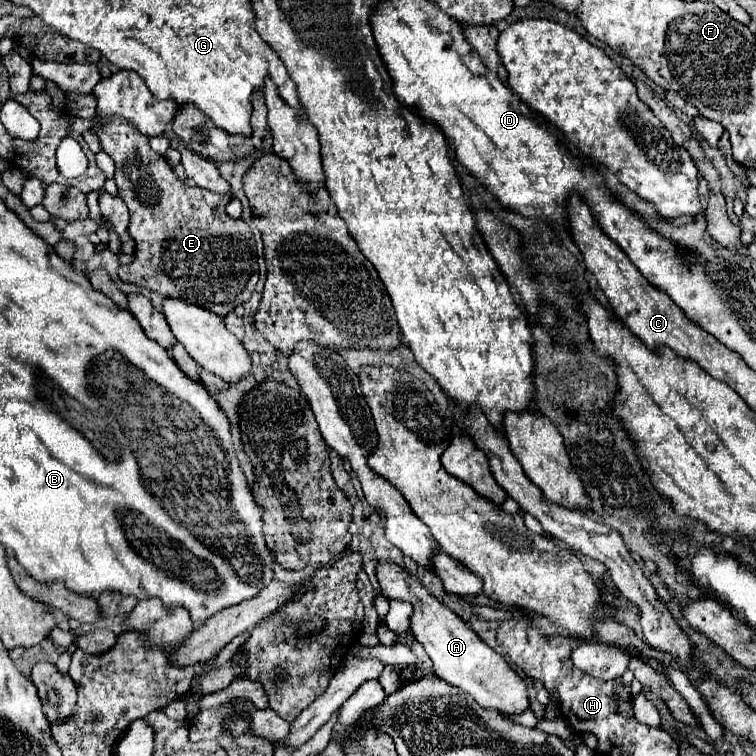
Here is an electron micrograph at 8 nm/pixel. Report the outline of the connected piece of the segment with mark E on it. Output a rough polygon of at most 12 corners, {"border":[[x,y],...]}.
{"border":[[96,121],[130,209],[120,279],[220,317],[250,299],[256,241],[230,195],[190,187],[148,137]]}

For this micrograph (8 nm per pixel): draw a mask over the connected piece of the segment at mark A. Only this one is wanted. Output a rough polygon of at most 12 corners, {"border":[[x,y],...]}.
{"border":[[380,563],[384,597],[410,601],[434,673],[506,717],[528,687],[416,577]]}

